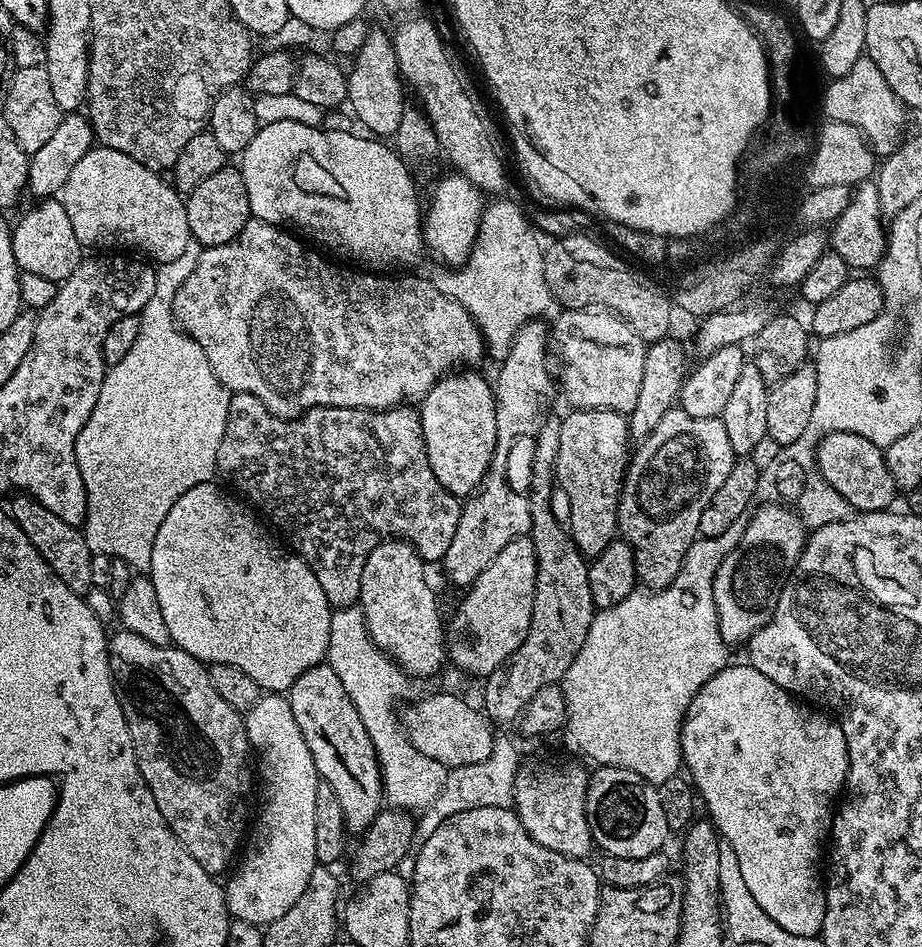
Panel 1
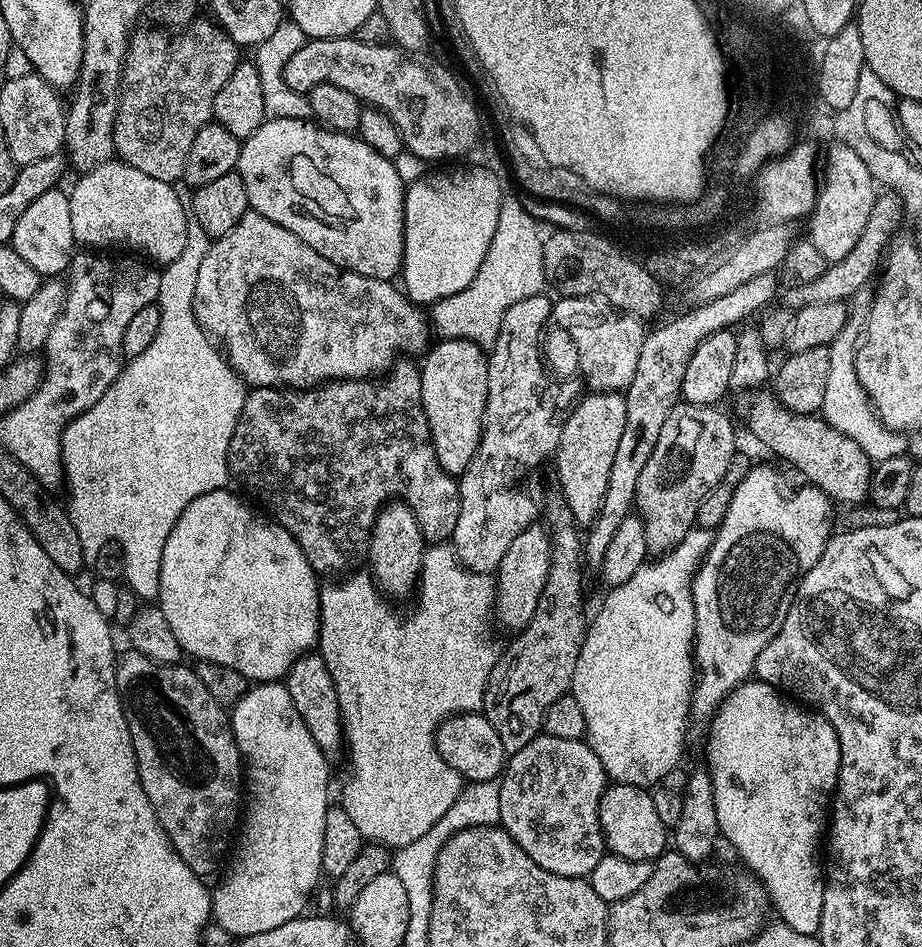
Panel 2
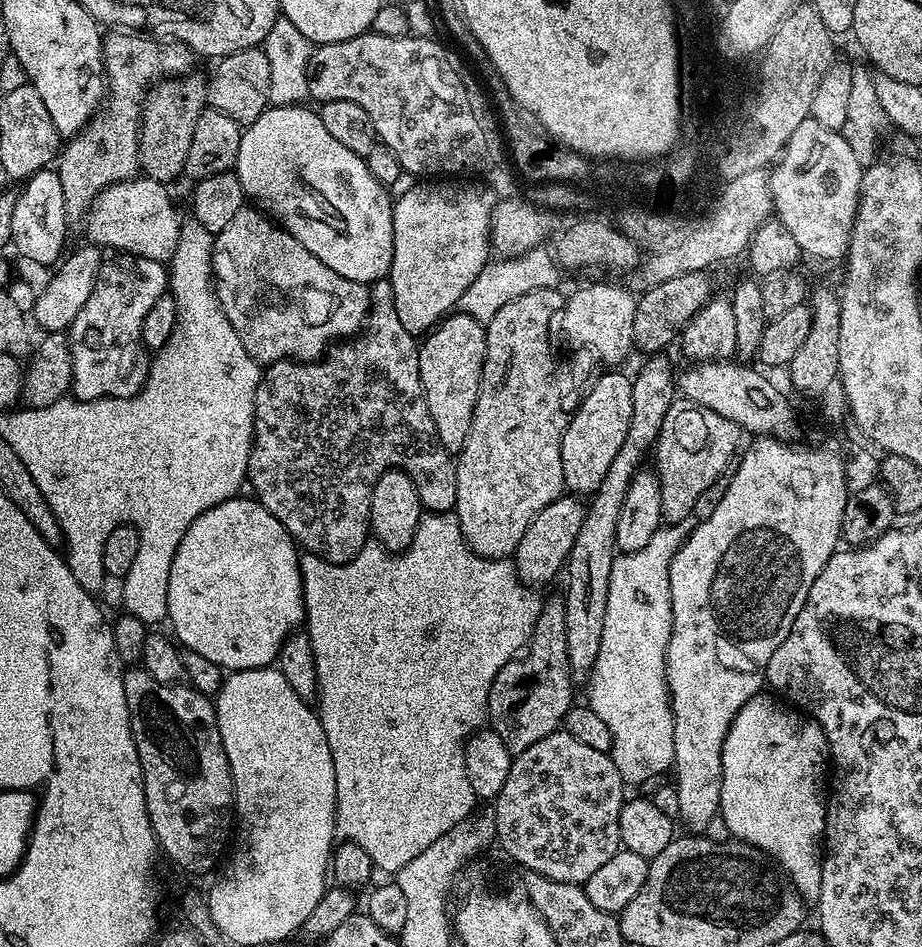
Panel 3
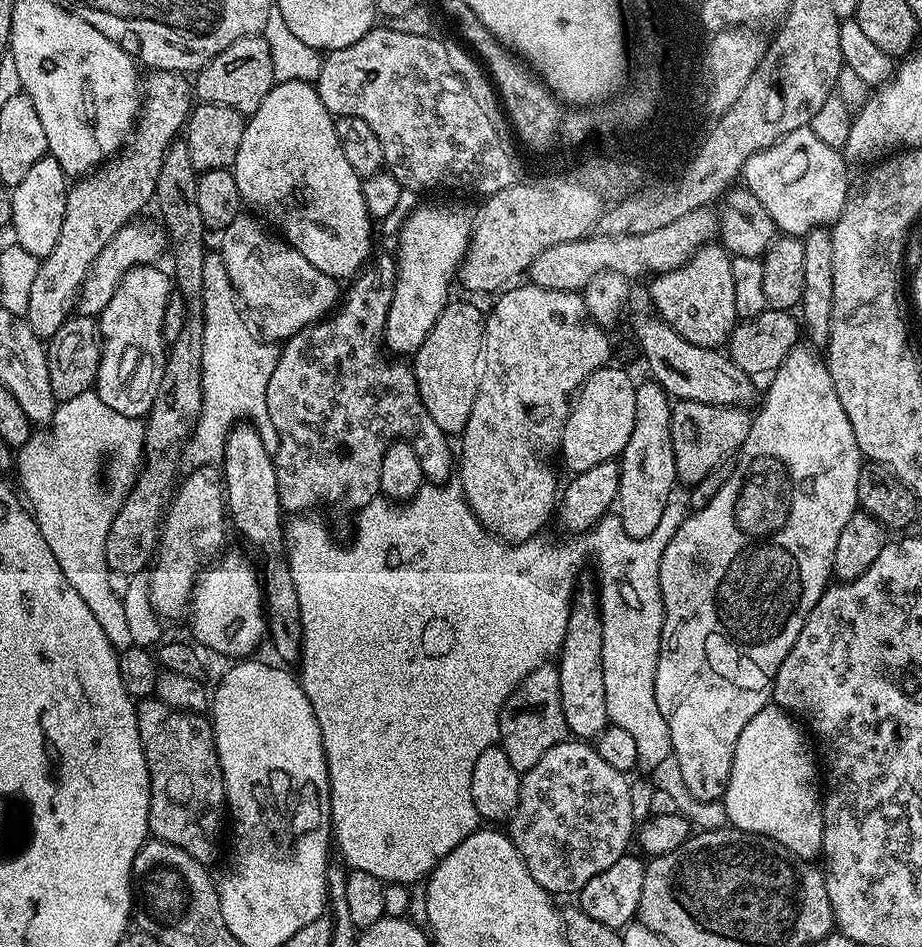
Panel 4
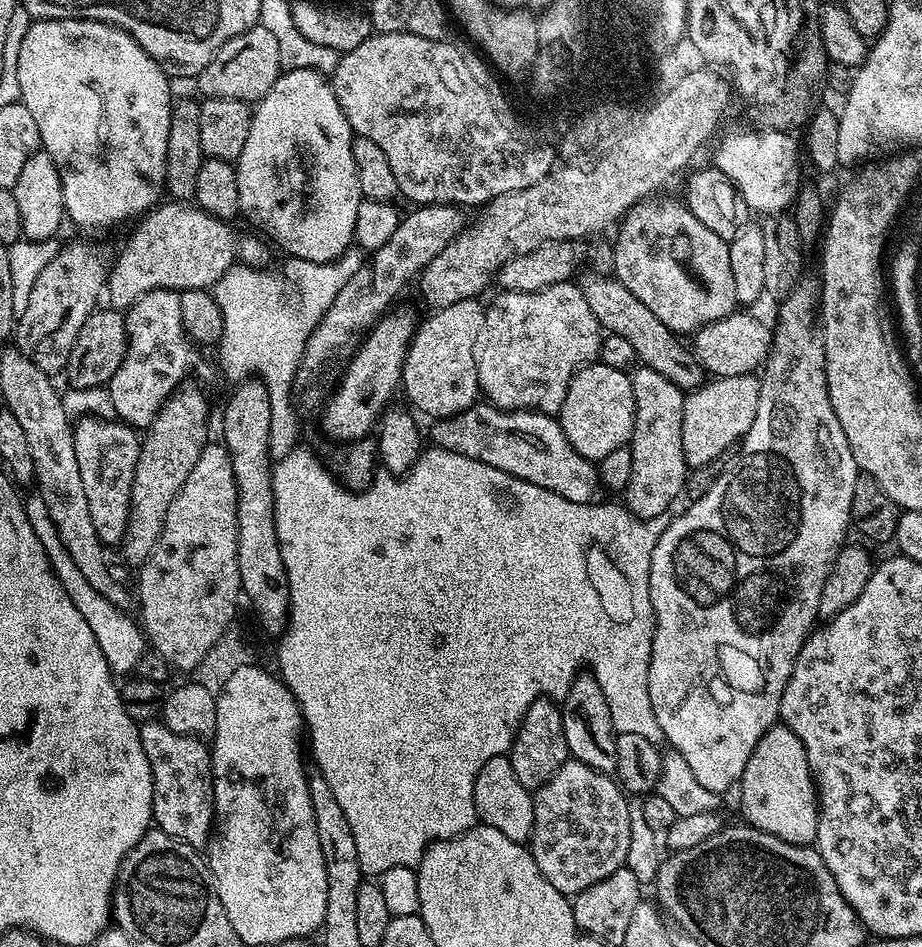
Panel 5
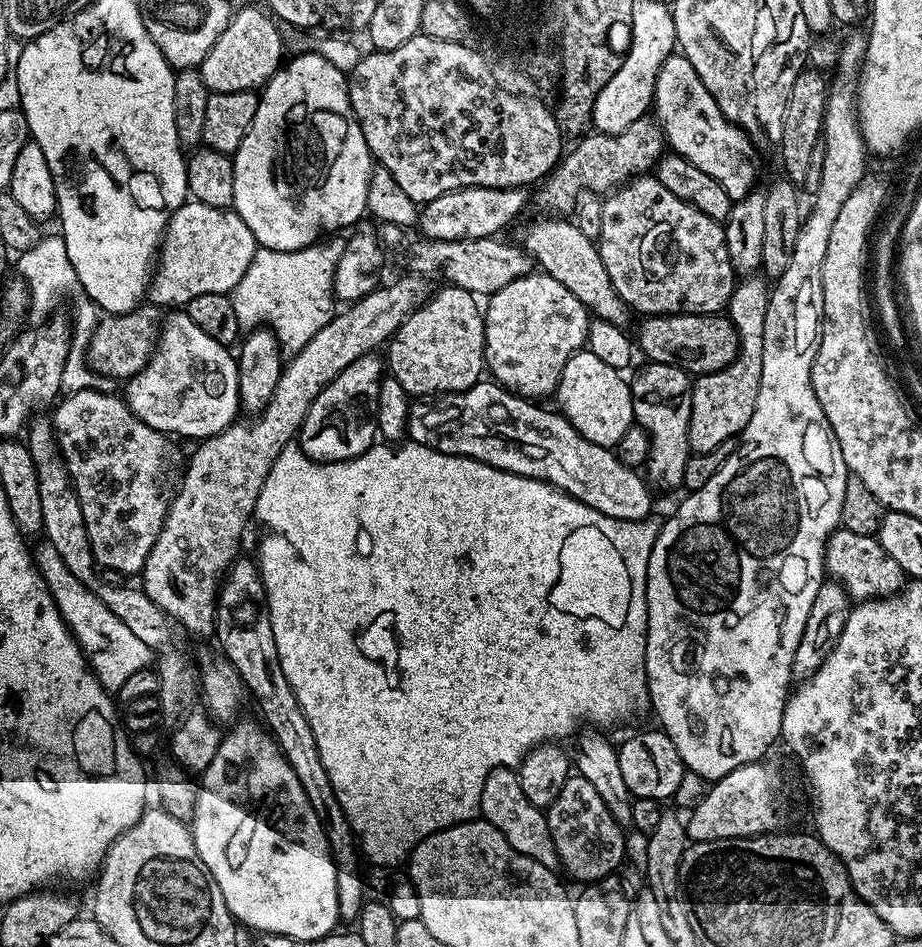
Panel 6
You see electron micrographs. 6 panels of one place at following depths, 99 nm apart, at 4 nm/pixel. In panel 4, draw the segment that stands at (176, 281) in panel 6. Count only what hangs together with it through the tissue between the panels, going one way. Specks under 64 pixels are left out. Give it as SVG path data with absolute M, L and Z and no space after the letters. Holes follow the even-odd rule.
M133 222L118 230L118 234L114 234L114 238L106 242L102 254L98 254L98 258L90 266L80 287L80 294L76 298L79 315L99 317L106 302L114 298L114 290L118 282L122 282L122 278L130 269L136 268L139 264L156 264L159 261L159 256L164 252L164 244L166 248L165 229L159 223L156 223L157 225L140 223Z

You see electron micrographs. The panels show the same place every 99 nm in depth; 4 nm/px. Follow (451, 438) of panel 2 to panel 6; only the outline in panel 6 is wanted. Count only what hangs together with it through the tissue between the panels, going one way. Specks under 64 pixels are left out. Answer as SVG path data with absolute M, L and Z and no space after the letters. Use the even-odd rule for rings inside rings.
M444 286L441 292L440 289L433 291L427 302L424 303L417 312L410 314L410 318L406 318L406 322L402 322L400 329L392 335L391 340L389 340L386 345L386 351L388 351L388 356L386 355L386 368L394 379L402 382L402 390L408 393L409 397L431 398L433 396L443 396L445 392L461 392L470 386L480 383L486 372L484 362L484 314L481 305L478 306L476 303L478 303L478 300L473 293L462 290L461 288Z

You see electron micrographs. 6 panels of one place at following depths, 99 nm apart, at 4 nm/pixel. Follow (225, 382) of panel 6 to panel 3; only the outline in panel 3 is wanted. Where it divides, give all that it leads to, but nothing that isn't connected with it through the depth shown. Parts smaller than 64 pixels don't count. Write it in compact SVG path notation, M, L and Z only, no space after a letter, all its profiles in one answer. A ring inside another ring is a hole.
M120 254L116 257L118 257L117 260L112 260L109 264L108 261L101 263L100 273L96 275L96 285L90 294L90 298L86 300L86 306L82 306L82 310L78 312L78 318L74 318L74 322L66 329L70 354L72 355L72 386L70 392L77 400L105 400L107 396L126 398L139 392L143 388L145 380L148 379L150 360L149 357L144 357L146 349L140 340L142 338L142 322L145 321L146 314L150 311L150 306L154 306L154 302L158 302L158 298L165 295L168 288L168 269L159 260L127 254Z

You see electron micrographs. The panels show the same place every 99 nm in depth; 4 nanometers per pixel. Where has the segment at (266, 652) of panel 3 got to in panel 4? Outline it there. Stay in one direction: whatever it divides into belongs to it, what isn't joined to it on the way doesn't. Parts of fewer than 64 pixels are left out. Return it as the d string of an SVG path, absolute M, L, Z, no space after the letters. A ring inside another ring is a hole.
M231 550L207 565L196 577L192 599L188 601L187 620L192 627L191 639L201 649L209 648L220 656L236 656L232 658L251 657L255 653L252 651L266 640L264 590L257 565L255 568L242 553Z

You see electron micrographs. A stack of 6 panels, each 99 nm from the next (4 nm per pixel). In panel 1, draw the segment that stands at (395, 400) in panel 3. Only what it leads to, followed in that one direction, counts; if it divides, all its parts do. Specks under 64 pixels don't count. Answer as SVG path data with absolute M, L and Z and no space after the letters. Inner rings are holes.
M233 392L228 398L228 421L226 430L222 434L222 442L218 446L216 471L221 477L224 475L245 496L243 499L253 509L261 508L280 527L281 534L285 536L283 539L290 545L291 551L305 560L314 570L314 578L318 578L318 582L333 609L350 608L359 601L362 566L366 566L366 558L370 558L370 550L374 550L374 546L378 546L383 540L403 538L416 547L417 554L425 562L432 562L432 560L440 562L443 561L446 550L450 550L454 530L458 530L462 507L461 497L450 494L450 490L446 490L446 486L442 486L442 482L438 482L438 478L434 478L434 470L430 470L430 458L426 458L426 442L420 425L420 414L412 406L401 406L387 410L311 408L309 412L303 412L296 420L283 420L270 410L266 410L266 406L262 402L258 402L258 398L254 398L254 394Z

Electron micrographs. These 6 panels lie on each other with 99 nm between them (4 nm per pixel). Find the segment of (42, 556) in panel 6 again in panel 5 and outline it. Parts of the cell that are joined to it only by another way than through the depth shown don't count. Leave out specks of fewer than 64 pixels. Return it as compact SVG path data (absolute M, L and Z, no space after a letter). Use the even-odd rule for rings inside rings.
M32 494L32 497L27 497L24 513L28 515L30 526L34 526L34 534L38 534L38 542L42 542L42 546L46 550L48 567L54 570L58 582L62 582L66 594L70 594L70 602L74 602L74 606L78 606L78 614L82 614L82 618L86 618L86 626L90 626L90 630L94 630L94 638L98 638L98 647L102 650L102 658L106 658L113 673L131 673L136 667L140 653L146 648L145 641L142 639L141 625L135 619L132 621L127 616L129 614L127 611L106 602L106 598L102 598L102 594L98 594L98 590L94 590L94 586L90 586L90 582L86 582L86 578L82 578L82 570L78 570L78 566L74 566L70 554L66 554L66 546L62 546L62 538L58 538L58 530L40 495Z

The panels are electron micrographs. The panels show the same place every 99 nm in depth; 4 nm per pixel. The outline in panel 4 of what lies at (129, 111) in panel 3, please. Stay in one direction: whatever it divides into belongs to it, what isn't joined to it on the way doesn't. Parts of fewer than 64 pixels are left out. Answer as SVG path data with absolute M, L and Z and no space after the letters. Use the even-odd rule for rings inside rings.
M159 70L149 71L147 75L142 84L144 101L132 135L111 160L87 176L79 177L69 187L66 218L62 218L58 242L54 250L40 260L38 274L28 282L26 319L30 330L38 337L51 338L58 326L73 315L82 282L106 242L110 242L118 230L133 223L147 204L153 203L162 158L188 123L188 114L194 107L194 88L189 77Z

